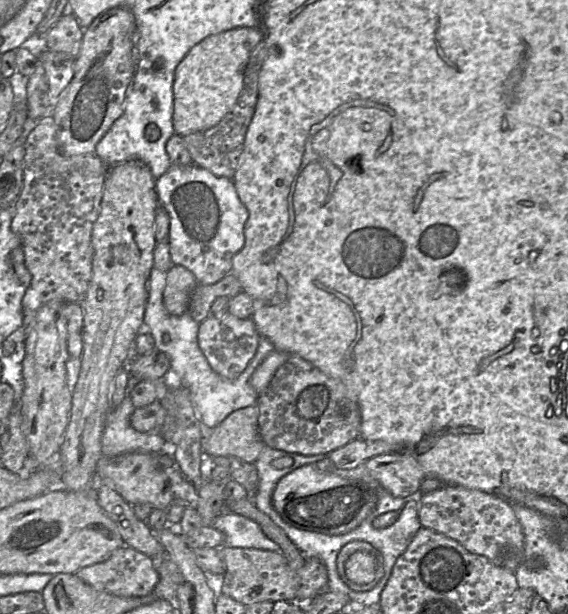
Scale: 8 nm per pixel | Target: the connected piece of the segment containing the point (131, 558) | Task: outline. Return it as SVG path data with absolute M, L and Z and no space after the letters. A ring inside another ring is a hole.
M124 545L105 561L86 566L75 573L94 589L119 597L141 597L150 594L159 581L156 560Z

